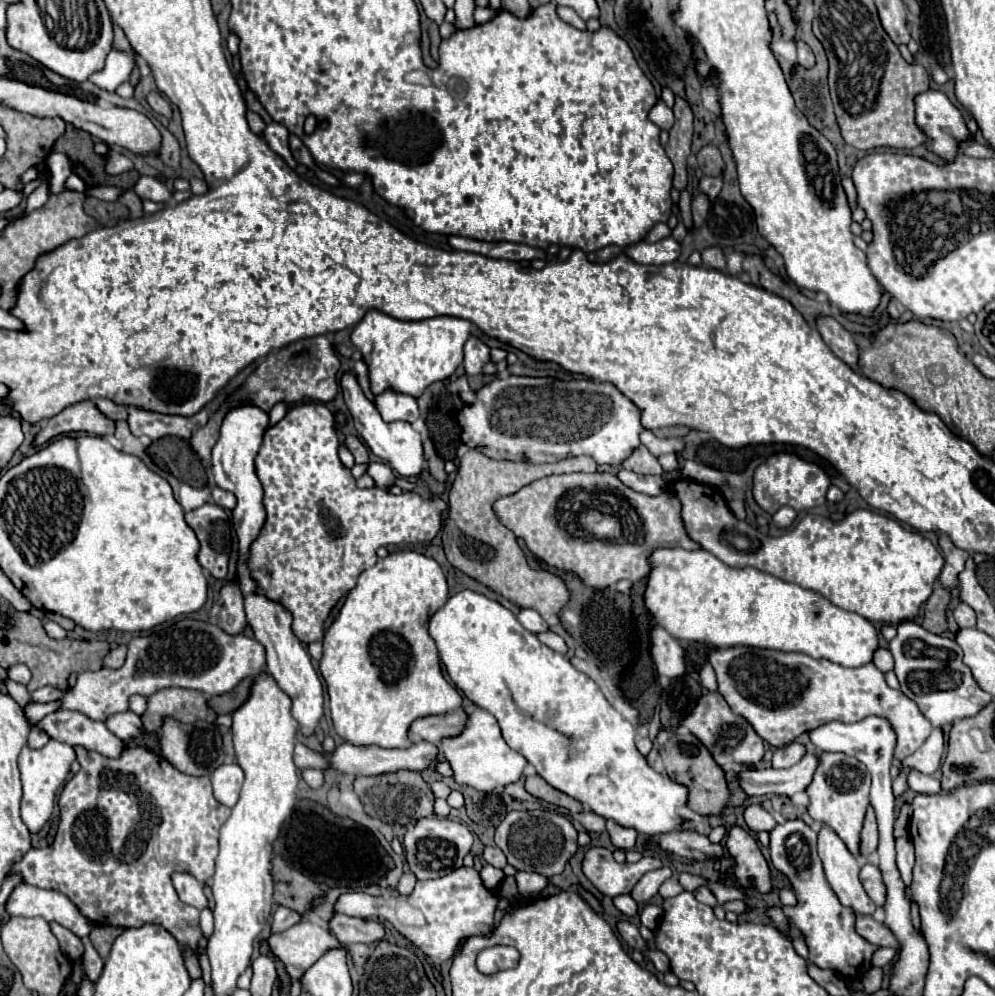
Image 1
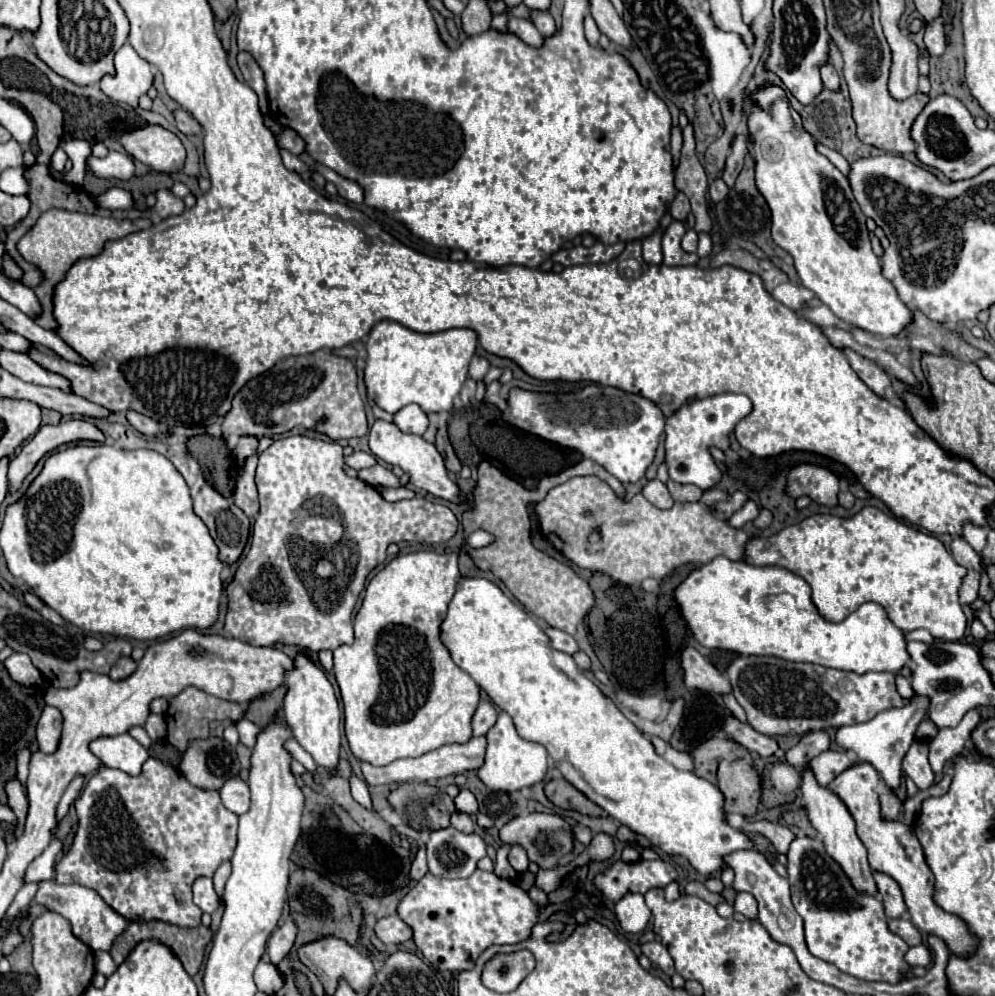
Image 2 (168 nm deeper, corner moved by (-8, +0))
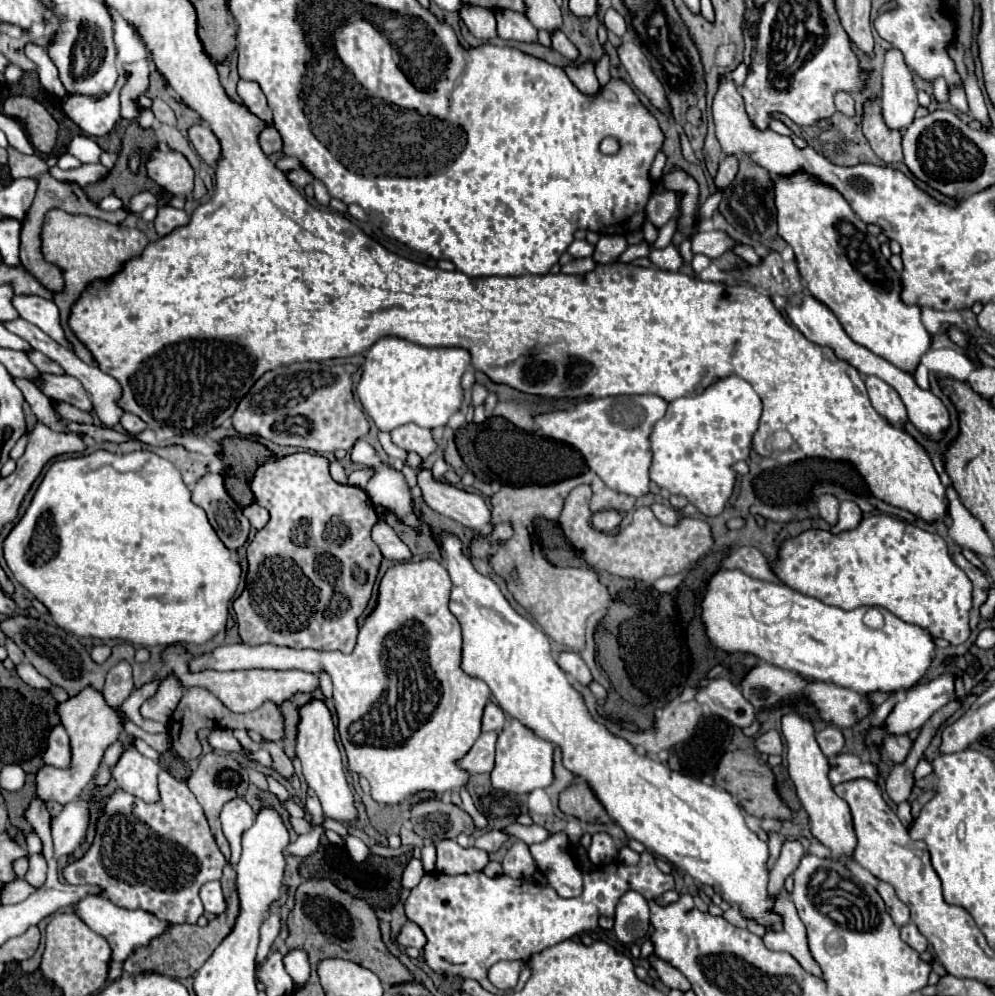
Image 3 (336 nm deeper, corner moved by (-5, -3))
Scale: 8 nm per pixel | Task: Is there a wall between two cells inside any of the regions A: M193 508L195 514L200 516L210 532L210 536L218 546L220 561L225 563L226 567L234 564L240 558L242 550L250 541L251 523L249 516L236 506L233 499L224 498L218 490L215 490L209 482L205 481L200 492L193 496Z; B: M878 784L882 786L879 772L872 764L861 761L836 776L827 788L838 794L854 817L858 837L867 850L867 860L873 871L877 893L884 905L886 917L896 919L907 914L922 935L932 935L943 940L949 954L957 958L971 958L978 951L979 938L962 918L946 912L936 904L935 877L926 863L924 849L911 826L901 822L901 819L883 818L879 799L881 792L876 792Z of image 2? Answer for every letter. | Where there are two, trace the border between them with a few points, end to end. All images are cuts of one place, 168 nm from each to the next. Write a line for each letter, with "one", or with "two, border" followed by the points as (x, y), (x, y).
A: one
B: two, border (873, 871), (887, 873), (895, 881), (903, 897), (907, 913)

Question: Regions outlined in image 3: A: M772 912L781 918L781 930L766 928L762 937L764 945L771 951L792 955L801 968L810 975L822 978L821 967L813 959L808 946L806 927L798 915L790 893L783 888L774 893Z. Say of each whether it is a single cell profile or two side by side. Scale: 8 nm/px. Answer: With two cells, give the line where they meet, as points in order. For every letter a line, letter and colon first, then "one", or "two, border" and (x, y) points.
A: one

